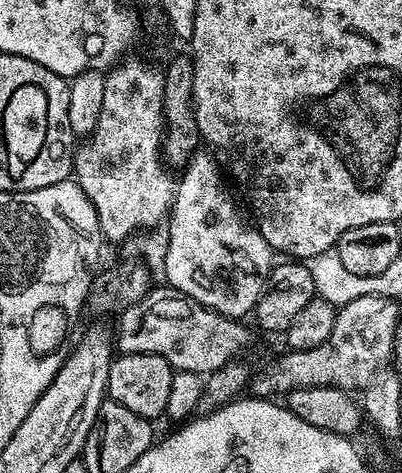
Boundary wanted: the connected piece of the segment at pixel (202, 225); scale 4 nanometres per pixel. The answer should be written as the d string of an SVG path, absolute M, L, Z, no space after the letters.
M203 150L196 152L182 169L166 225L170 238L165 254L165 280L170 287L222 316L247 318L254 313L255 303L267 287L272 251L258 227L243 221L222 179L215 157Z

